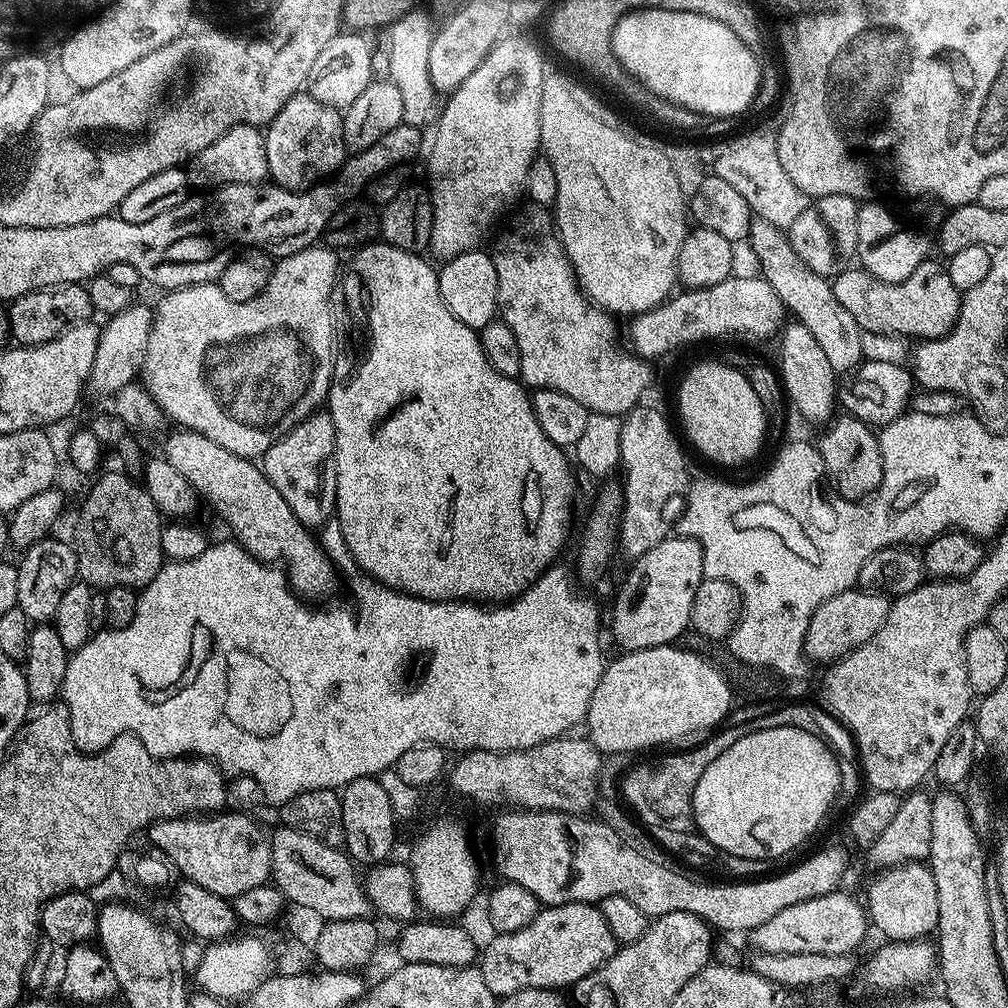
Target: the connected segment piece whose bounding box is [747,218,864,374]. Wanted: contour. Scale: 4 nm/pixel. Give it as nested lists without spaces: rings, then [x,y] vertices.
[[[753,219],[748,231],[747,243],[752,244],[752,252],[760,263],[759,275],[764,277],[770,286],[774,286],[774,294],[778,294],[780,301],[784,303],[785,309],[792,312],[795,319],[810,334],[814,334],[819,348],[826,353],[826,359],[830,366],[838,374],[848,374],[853,371],[864,360],[862,354],[862,338],[864,332],[854,322],[854,318],[844,307],[838,298],[834,298],[829,277],[814,274],[810,266],[794,250],[791,240],[788,239],[787,231],[774,226],[766,220]]]

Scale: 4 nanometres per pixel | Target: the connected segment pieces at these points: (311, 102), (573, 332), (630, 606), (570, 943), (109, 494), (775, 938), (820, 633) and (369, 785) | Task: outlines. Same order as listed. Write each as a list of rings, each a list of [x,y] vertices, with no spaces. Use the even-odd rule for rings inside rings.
[[[301,90],[278,110],[264,132],[266,162],[271,183],[281,188],[303,190],[319,184],[337,171],[346,159],[344,117],[341,109],[331,108]]]
[[[544,206],[529,209],[490,248],[494,270],[498,274],[498,316],[506,326],[510,326],[510,330],[514,330],[518,354],[522,354],[519,379],[532,390],[545,388],[570,394],[570,398],[574,398],[574,402],[582,402],[589,413],[623,417],[643,401],[640,399],[644,391],[652,384],[653,365],[631,351],[623,352],[616,345],[617,321],[610,318],[609,313],[593,306],[580,289],[572,263],[560,244],[560,237],[556,235],[553,213]]]
[[[670,534],[631,567],[612,608],[612,632],[621,649],[662,648],[679,641],[689,631],[694,594],[706,579],[702,546],[691,536]]]
[[[596,904],[544,906],[530,926],[491,938],[493,940],[485,948],[483,945],[478,967],[486,986],[490,986],[497,998],[527,988],[567,989],[601,968],[618,947]]]
[[[103,472],[95,477],[97,480],[76,520],[76,570],[79,579],[96,590],[140,590],[166,563],[162,550],[162,515],[143,483],[135,484],[124,472]]]
[[[837,890],[778,910],[774,918],[751,932],[750,940],[755,951],[770,954],[852,954],[867,932],[870,932],[870,921],[865,905],[847,896],[844,890]]]
[[[849,590],[834,594],[834,598],[822,602],[814,618],[810,618],[810,626],[804,639],[805,653],[813,661],[835,662],[841,660],[847,652],[862,646],[862,642],[870,642],[870,638],[878,634],[882,622],[886,622],[886,614],[890,607],[889,597],[879,594],[881,593],[876,590]]]
[[[363,776],[354,782],[344,785],[340,796],[339,827],[344,827],[344,844],[349,857],[364,866],[383,864],[392,852],[392,843],[396,840],[398,817],[393,814],[390,798],[382,790],[379,779],[374,776]]]

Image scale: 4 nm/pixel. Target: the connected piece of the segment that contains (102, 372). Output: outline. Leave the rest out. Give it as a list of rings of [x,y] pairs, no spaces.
[[[133,302],[122,314],[111,317],[108,325],[100,328],[100,341],[96,344],[96,353],[92,359],[92,373],[88,375],[88,384],[100,396],[111,398],[133,383],[141,371],[144,354],[148,350],[152,334],[154,312],[151,307]]]

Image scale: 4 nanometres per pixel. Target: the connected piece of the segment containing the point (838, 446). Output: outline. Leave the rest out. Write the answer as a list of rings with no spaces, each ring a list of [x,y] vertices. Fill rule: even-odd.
[[[840,414],[823,429],[825,431],[818,439],[820,457],[824,459],[824,470],[829,481],[836,483],[835,491],[848,500],[857,502],[868,499],[878,490],[884,477],[884,459],[880,453],[880,441],[877,433],[867,424],[863,424],[856,416]]]

